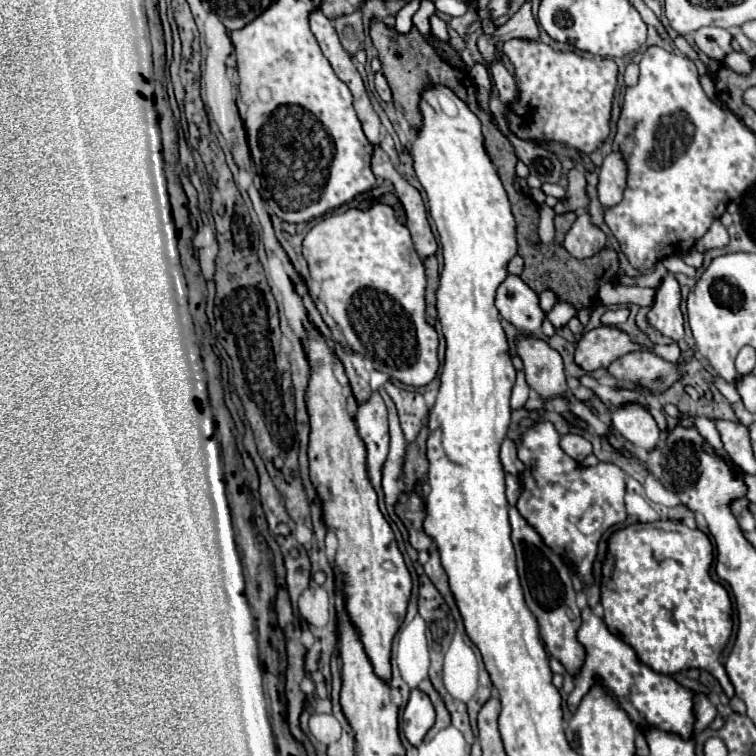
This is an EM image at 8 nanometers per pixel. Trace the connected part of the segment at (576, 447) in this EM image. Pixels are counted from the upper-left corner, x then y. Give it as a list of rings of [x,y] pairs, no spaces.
[[[566,434],[566,436],[562,436],[560,448],[562,448],[570,458],[574,458],[576,462],[582,462],[582,460],[592,452],[592,444],[590,444],[586,438],[576,436],[576,434]]]

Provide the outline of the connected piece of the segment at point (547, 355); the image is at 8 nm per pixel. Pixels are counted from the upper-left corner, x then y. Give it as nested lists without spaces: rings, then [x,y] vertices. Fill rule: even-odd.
[[[522,336],[518,342],[518,354],[524,362],[524,374],[530,388],[546,400],[566,398],[568,386],[562,356],[554,348],[540,338]]]

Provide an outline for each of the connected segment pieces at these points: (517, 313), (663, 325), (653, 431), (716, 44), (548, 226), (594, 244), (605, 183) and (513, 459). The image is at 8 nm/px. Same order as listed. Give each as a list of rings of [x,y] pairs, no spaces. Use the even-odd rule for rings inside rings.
[[[512,274],[498,288],[496,308],[504,320],[526,334],[534,334],[546,318],[538,294]]]
[[[664,276],[662,284],[656,288],[654,304],[650,306],[646,320],[662,336],[672,338],[682,352],[682,362],[690,362],[694,356],[692,348],[684,340],[684,316],[680,310],[680,286],[674,276]]]
[[[630,404],[612,412],[612,424],[636,448],[650,452],[660,444],[658,424],[640,404]]]
[[[704,26],[694,32],[694,42],[696,46],[712,60],[724,64],[724,56],[734,52],[732,48],[732,38],[734,34],[730,30],[718,28],[718,26]]]
[[[545,204],[540,207],[540,220],[537,231],[540,241],[544,244],[553,242],[555,236],[554,217],[553,208]]]
[[[578,210],[576,214],[578,214],[578,218],[576,218],[574,226],[566,234],[564,248],[574,258],[590,258],[598,250],[604,248],[606,236],[596,224],[592,224],[588,210]]]
[[[612,152],[604,158],[604,164],[598,174],[598,198],[604,208],[614,206],[622,200],[622,192],[626,186],[626,176],[628,176],[628,166],[624,160],[624,154]]]
[[[504,438],[500,458],[502,458],[502,466],[504,466],[506,472],[518,476],[518,474],[524,470],[524,464],[522,464],[520,458],[516,456],[516,444],[514,444],[510,438]]]

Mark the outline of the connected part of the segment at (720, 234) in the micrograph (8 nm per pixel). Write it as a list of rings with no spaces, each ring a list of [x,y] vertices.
[[[714,220],[714,224],[704,234],[704,238],[700,238],[700,242],[696,242],[696,248],[700,252],[706,252],[710,248],[722,248],[726,244],[728,244],[728,230],[722,226],[720,220]]]

